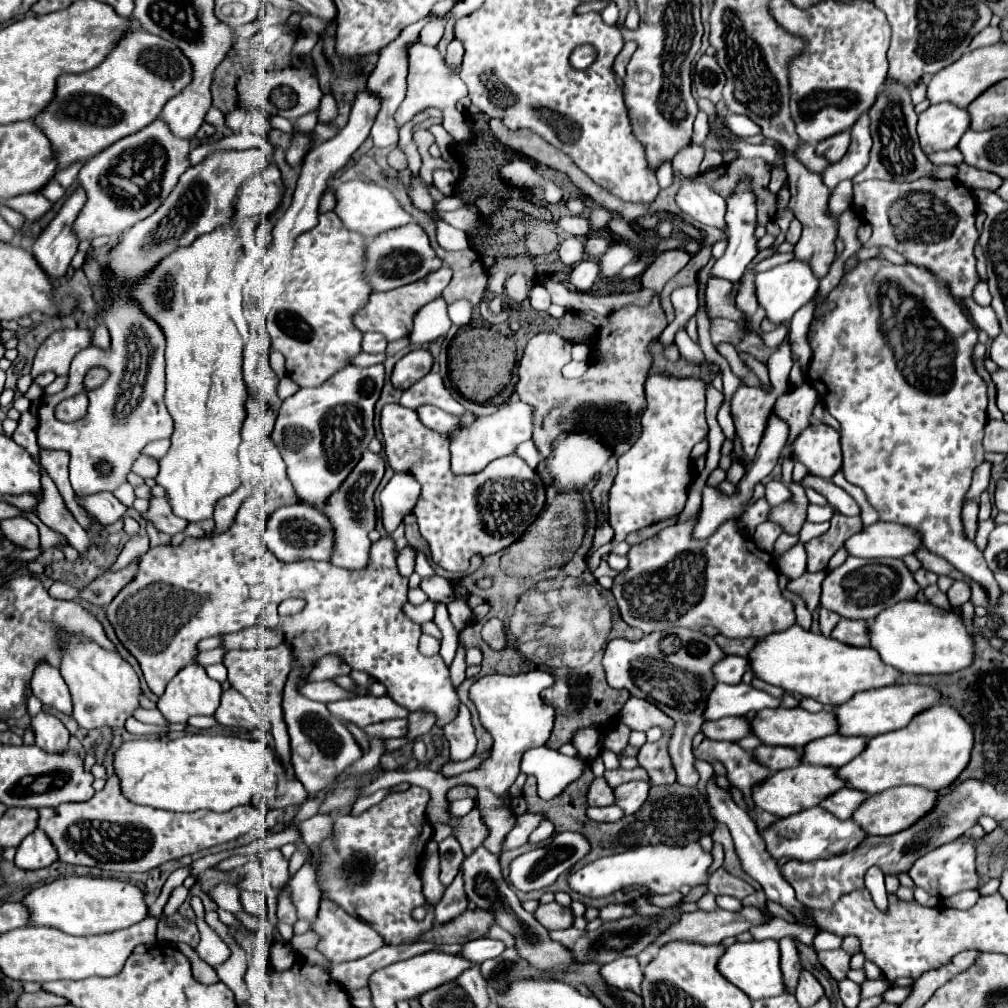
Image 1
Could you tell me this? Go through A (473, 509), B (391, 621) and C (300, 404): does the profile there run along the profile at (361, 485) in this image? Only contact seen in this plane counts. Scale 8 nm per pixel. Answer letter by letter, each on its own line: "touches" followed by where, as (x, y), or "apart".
A: touches (385, 458)
B: touches (354, 569)
C: touches (343, 481)

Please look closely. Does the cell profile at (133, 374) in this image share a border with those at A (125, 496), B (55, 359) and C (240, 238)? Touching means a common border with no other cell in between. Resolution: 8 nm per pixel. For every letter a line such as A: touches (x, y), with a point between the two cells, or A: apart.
A: touches (119, 486)
B: touches (74, 356)
C: touches (164, 368)

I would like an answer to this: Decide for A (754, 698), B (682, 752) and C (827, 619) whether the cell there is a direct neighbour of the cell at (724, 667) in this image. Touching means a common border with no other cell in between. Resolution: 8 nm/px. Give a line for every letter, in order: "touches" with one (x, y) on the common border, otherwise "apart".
A: touches (729, 683)
B: touches (714, 666)
C: apart

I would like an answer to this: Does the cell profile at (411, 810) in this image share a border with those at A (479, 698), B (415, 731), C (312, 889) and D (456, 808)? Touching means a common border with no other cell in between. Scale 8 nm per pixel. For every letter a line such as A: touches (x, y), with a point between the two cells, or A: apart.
A: touches (427, 801)
B: apart
C: touches (316, 878)
D: apart

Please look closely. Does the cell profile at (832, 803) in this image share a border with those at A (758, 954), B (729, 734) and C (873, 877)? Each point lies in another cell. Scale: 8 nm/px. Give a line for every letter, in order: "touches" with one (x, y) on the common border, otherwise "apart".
A: apart
B: apart
C: apart

